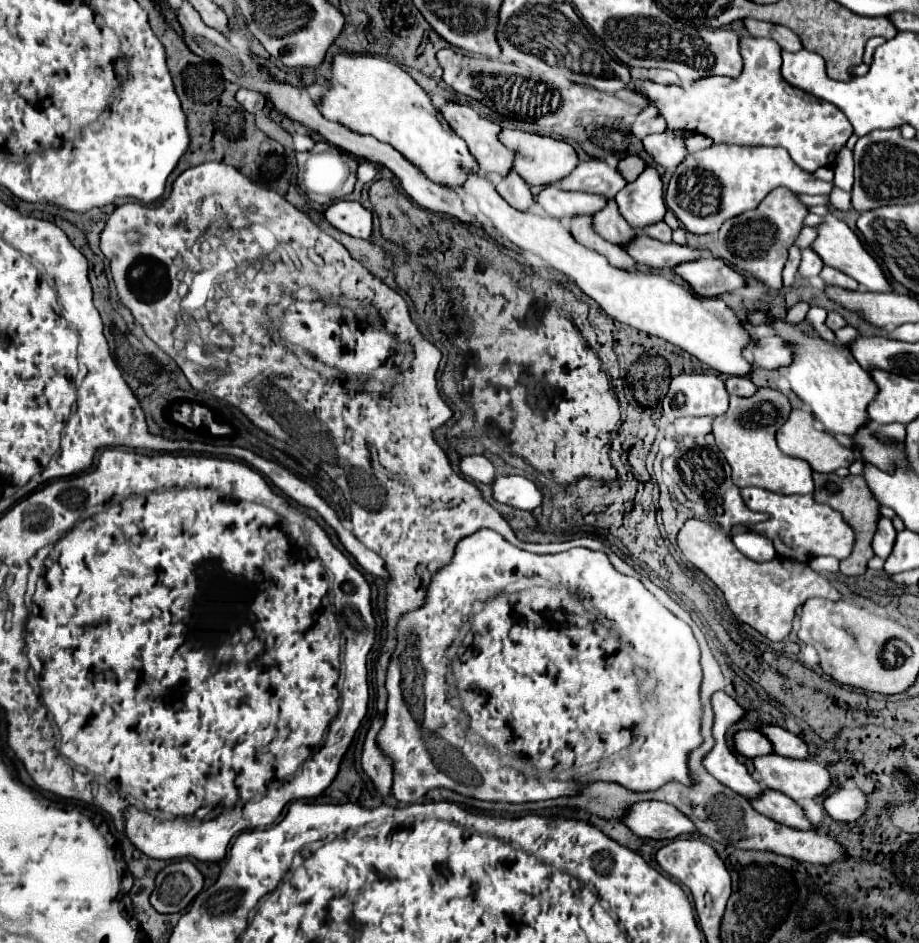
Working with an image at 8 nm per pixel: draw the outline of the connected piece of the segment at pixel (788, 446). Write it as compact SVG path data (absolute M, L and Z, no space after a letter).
M803 409L791 411L791 415L787 417L787 421L779 427L777 445L779 445L779 449L783 453L807 461L811 465L811 469L817 471L817 473L833 473L837 467L849 467L855 461L855 453L851 449L843 447L831 433L815 429L811 413L803 411Z

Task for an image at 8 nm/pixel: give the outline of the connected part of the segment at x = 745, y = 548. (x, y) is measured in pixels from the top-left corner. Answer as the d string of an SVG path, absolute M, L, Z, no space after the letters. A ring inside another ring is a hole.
M741 531L737 535L731 537L731 541L735 543L735 547L739 549L739 553L743 553L745 557L749 557L751 561L771 561L775 559L775 549L771 545L771 541L767 541L765 537L761 535L755 535L755 533L749 533L749 531Z

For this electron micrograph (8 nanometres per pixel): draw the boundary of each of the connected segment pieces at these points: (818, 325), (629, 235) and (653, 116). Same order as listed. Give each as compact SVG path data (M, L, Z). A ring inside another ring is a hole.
M811 307L809 313L807 313L807 317L805 317L805 321L813 327L813 331L815 331L821 339L825 339L825 341L835 341L833 331L825 325L825 317L827 317L827 311L825 311L825 309L821 309L821 307Z
M609 201L603 209L599 209L599 213L593 213L591 217L595 233L611 243L627 243L635 237L635 229L631 229L627 221L619 215L615 201Z
M645 107L645 109L637 115L637 119L633 121L633 125L631 125L631 133L633 133L637 139L643 139L643 137L647 137L647 135L651 135L651 133L661 133L661 131L665 131L665 129L667 129L665 119L657 113L655 107Z

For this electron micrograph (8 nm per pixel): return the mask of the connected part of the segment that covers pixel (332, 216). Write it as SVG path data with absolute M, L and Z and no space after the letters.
M337 201L325 209L325 219L339 231L357 237L369 239L373 229L371 213L357 201Z

